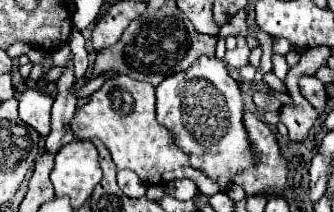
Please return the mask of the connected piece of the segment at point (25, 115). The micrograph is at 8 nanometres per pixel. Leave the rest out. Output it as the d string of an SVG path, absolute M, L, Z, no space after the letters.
M25 90L19 96L19 116L23 122L33 126L41 136L49 134L49 116L51 116L53 98L39 90Z

